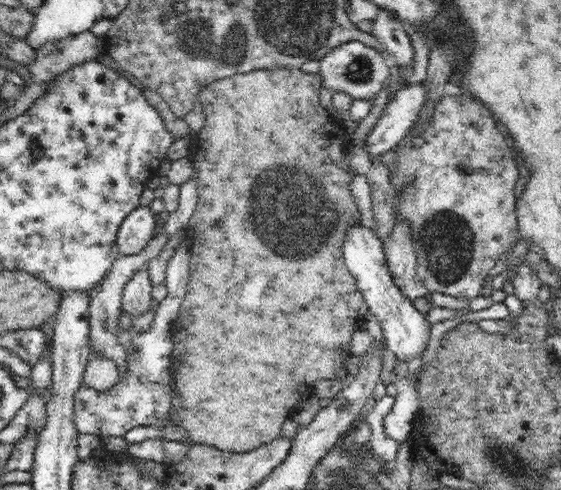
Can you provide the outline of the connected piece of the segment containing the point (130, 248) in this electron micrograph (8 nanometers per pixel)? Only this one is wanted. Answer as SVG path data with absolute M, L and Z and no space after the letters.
M138 208L122 222L118 232L118 248L120 256L136 256L140 254L148 242L154 238L156 228L156 216L150 208Z

